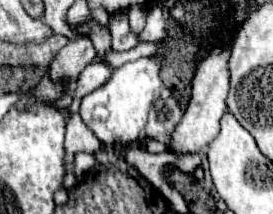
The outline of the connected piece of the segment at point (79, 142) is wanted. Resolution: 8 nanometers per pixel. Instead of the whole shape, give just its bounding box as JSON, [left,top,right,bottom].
[64,115,100,177]

